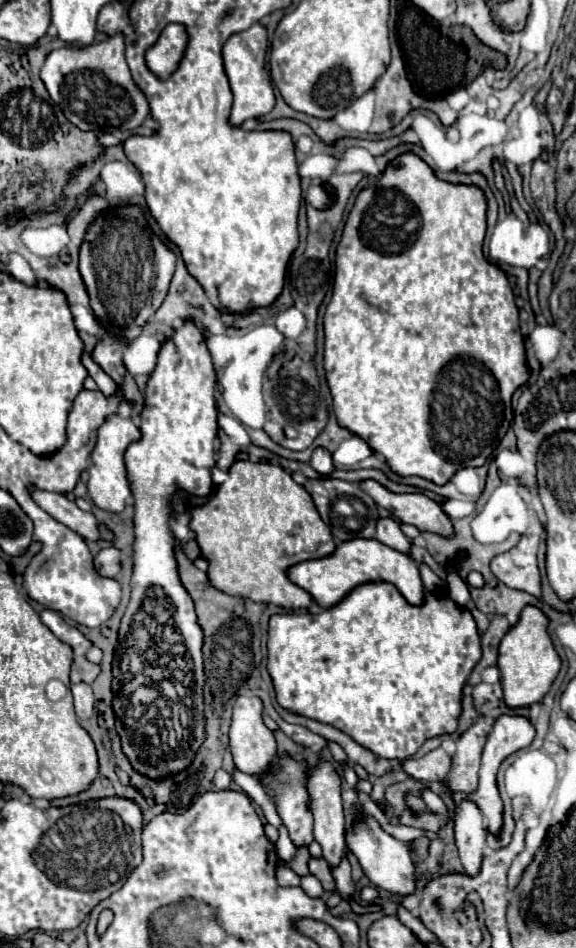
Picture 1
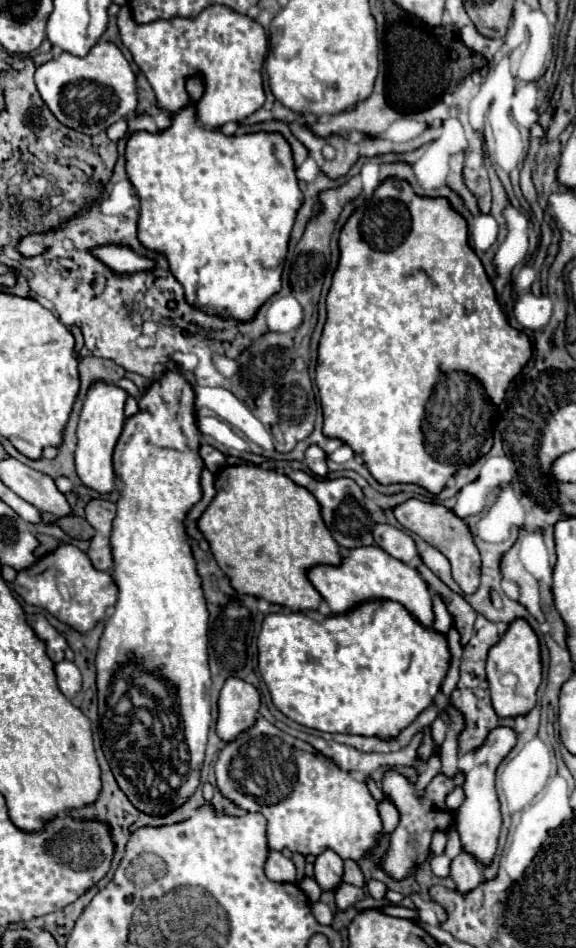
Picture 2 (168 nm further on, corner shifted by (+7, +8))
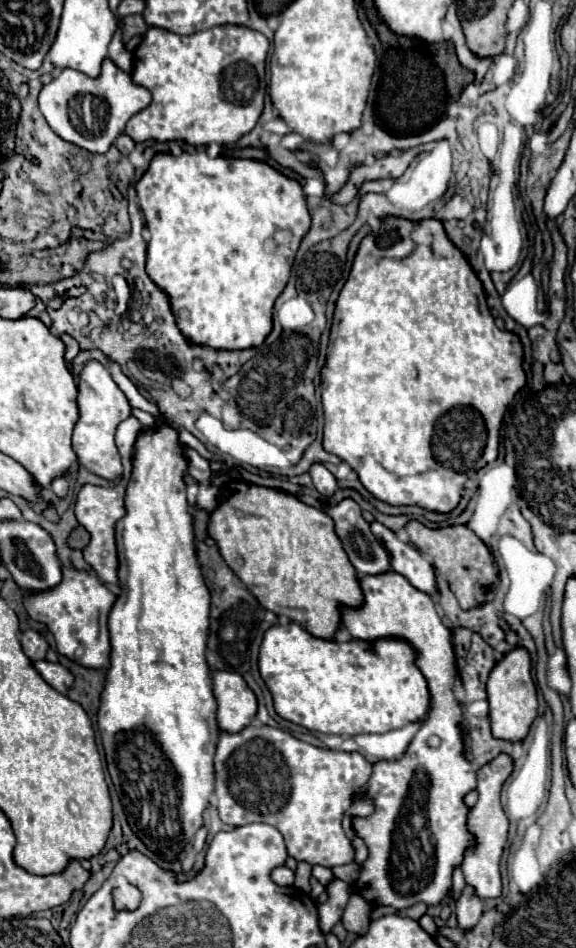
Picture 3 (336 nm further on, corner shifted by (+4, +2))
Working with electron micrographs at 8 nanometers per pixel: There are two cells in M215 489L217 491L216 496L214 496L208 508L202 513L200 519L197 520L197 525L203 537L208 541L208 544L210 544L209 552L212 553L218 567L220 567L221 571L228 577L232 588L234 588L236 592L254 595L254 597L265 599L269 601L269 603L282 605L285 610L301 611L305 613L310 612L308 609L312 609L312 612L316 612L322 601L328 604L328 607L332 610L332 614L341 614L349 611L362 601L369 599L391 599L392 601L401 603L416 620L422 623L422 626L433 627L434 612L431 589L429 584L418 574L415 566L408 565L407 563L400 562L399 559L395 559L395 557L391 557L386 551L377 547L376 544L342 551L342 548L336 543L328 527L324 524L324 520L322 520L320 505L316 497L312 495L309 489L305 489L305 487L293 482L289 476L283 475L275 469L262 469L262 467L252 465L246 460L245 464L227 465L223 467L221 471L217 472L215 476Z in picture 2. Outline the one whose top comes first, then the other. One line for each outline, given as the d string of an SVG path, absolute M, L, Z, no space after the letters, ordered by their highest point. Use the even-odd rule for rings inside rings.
M247 460L245 464L227 465L223 467L221 471L217 472L215 476L215 489L217 491L216 496L214 496L208 508L202 513L200 519L197 520L197 525L203 537L208 541L208 544L210 544L209 552L212 553L221 571L228 577L232 588L234 588L236 592L254 595L254 597L265 599L269 601L269 603L282 605L285 610L308 613L310 612L308 609L312 609L312 612L316 612L323 600L320 593L314 589L312 583L308 580L308 576L306 575L307 569L319 564L338 565L343 558L342 548L336 543L328 527L324 524L324 520L322 520L320 505L316 497L312 495L309 489L305 489L305 487L293 482L289 476L283 475L275 469L262 469L262 467L258 465L250 464Z
M376 544L345 550L338 565L314 565L307 569L306 575L332 614L345 613L369 599L391 599L401 603L422 626L433 627L434 612L429 584L418 574L414 565L400 562Z

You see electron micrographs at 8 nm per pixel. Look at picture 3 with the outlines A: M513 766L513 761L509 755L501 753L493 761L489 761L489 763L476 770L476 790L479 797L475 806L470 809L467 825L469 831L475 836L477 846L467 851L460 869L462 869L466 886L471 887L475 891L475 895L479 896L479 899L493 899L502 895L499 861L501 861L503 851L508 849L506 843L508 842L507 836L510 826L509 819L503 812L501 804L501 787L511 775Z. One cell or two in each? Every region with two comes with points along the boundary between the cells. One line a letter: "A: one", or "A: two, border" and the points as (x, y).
A: one

